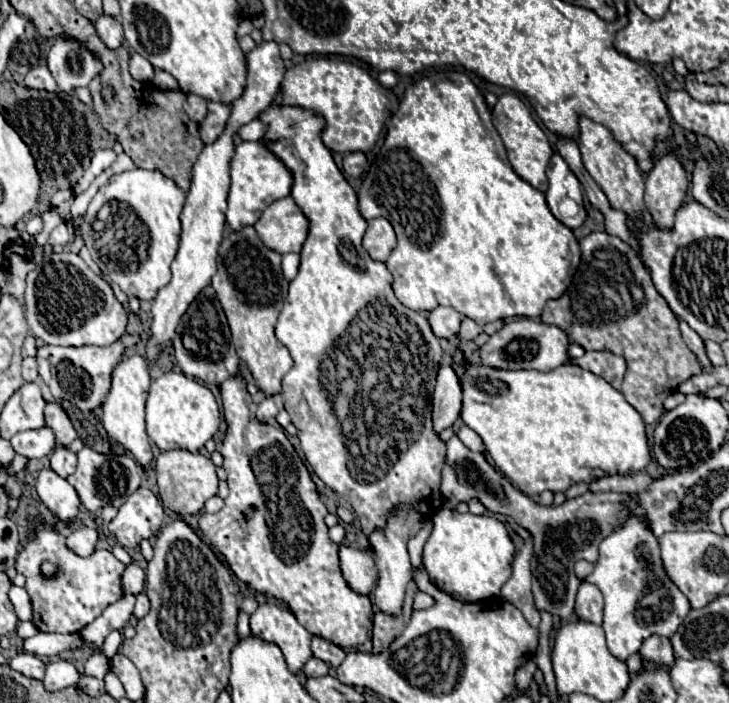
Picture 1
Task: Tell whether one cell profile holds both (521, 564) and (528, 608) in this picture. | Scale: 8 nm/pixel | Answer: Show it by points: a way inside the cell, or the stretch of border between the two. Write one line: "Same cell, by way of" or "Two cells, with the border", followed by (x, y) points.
Same cell, by way of (525, 586)

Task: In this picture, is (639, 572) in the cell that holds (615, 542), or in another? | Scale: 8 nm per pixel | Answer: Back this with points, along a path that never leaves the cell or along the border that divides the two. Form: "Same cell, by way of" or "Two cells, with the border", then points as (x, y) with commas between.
Same cell, by way of (626, 558)

